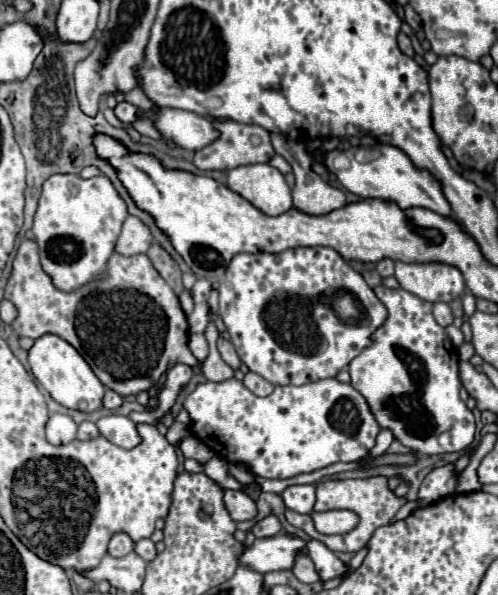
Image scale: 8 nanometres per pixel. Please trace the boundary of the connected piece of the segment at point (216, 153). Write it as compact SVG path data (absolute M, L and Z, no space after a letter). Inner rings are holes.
M208 118L212 122L212 126L220 132L220 136L200 148L194 156L194 164L200 168L200 170L232 170L236 166L244 166L244 164L262 164L262 162L270 162L270 158L274 156L274 148L272 148L272 142L270 142L270 134L266 130L262 130L260 126L250 126L250 124L240 124L240 122L234 122L234 120L226 120L226 118ZM256 134L260 136L260 146L252 146L250 144L250 136Z

